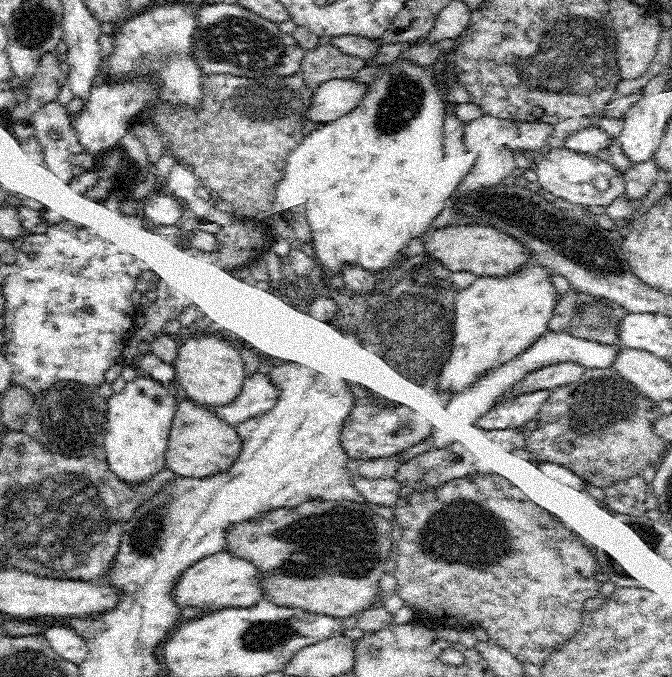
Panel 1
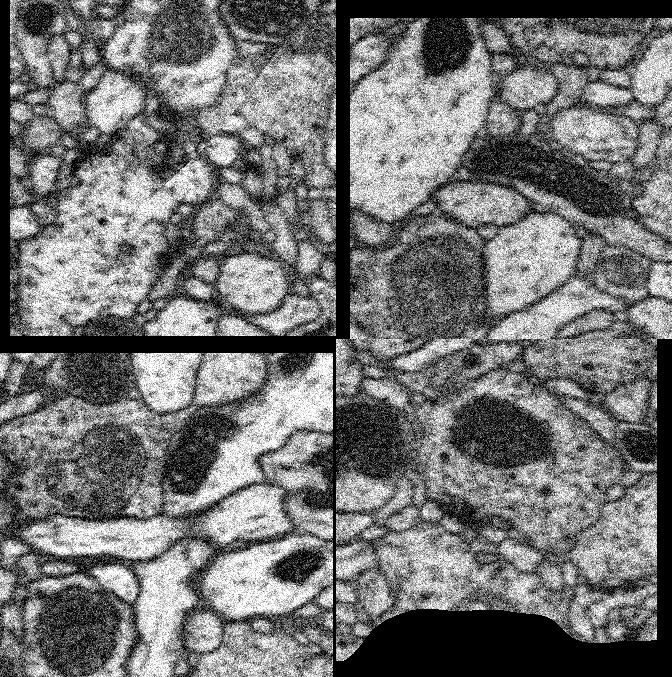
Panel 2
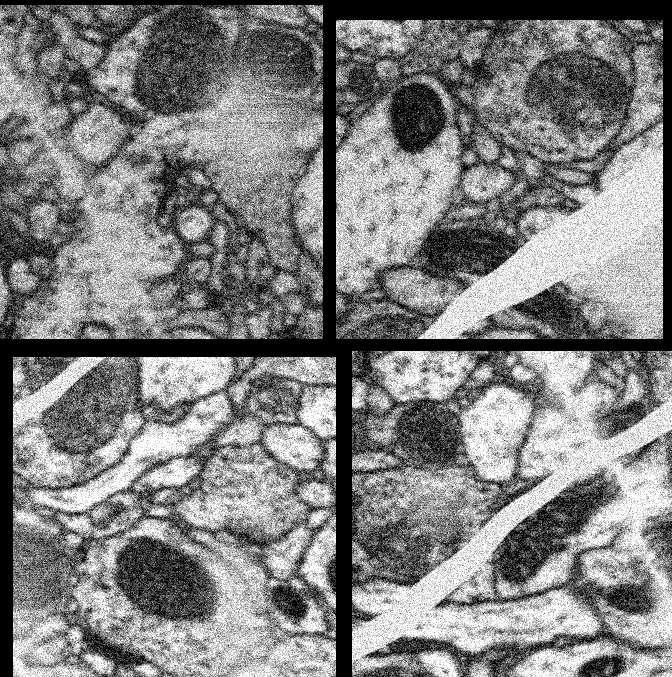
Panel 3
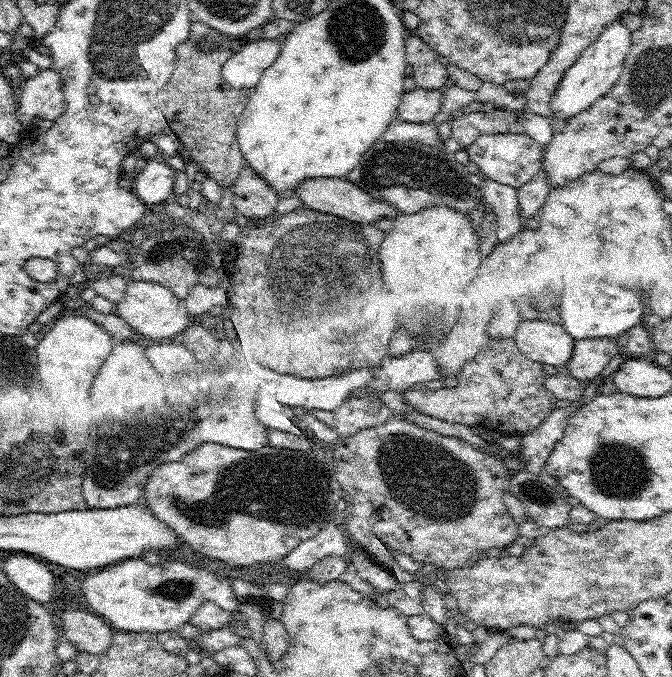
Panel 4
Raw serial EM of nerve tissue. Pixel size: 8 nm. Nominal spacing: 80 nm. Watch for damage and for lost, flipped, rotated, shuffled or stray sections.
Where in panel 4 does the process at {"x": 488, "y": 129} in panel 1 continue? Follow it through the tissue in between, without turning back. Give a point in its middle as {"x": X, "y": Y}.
{"x": 420, "y": 107}

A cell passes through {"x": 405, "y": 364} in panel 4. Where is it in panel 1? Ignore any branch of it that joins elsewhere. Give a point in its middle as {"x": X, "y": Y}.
{"x": 519, "y": 411}

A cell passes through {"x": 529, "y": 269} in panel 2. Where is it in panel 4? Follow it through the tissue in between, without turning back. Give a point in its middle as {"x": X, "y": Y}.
{"x": 436, "y": 251}

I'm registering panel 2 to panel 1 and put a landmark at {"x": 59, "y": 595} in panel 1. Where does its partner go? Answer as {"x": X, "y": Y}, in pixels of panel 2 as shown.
{"x": 102, "y": 533}

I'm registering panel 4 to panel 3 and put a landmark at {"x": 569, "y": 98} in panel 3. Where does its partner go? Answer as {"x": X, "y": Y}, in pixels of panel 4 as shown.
{"x": 507, "y": 16}

